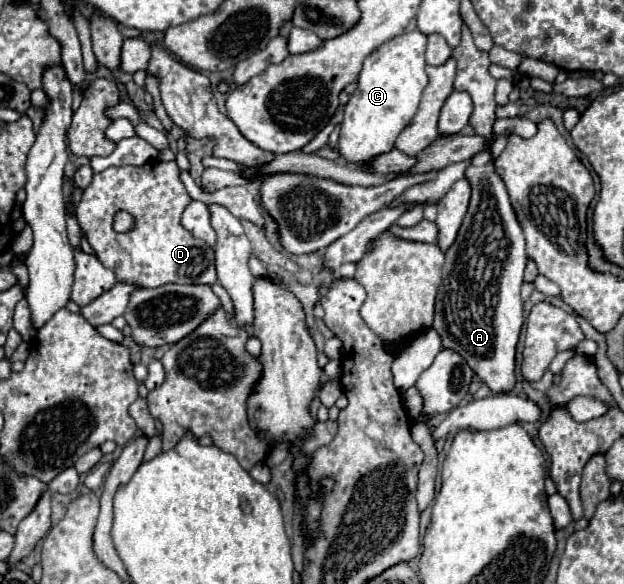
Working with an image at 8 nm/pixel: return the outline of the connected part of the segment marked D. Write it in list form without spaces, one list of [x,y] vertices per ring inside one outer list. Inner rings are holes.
[[[153,161],[141,167],[123,165],[93,175],[75,215],[89,245],[95,249],[97,259],[115,271],[117,281],[145,289],[155,289],[167,283],[213,285],[217,283],[213,249],[205,241],[195,239],[179,221],[189,199],[191,197],[179,179],[179,167],[175,161]],[[117,209],[125,209],[137,219],[133,231],[113,231],[111,225]]]

